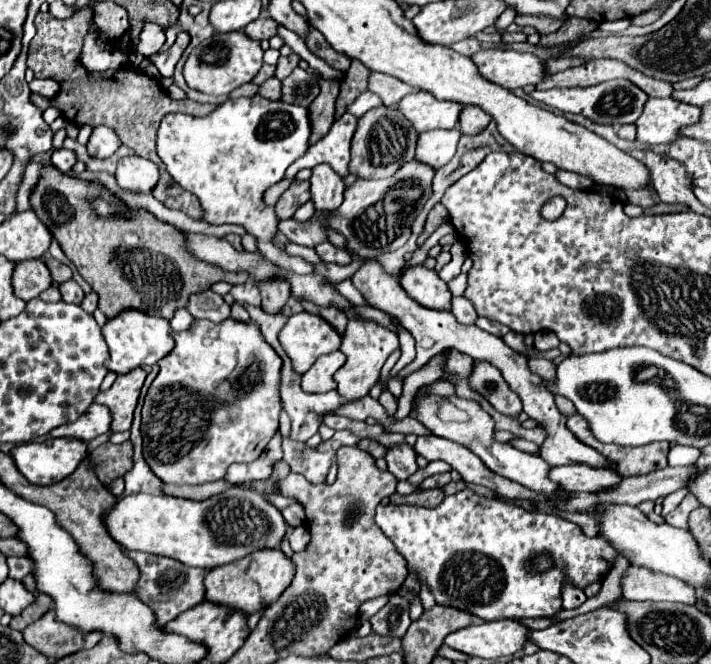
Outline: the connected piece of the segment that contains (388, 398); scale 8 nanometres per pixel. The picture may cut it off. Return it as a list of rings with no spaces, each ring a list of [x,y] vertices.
[[[383,391],[378,401],[383,405],[389,416],[394,415],[398,407],[398,400],[389,391]]]

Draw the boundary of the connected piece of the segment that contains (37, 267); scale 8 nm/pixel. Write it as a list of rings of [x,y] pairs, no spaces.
[[[26,260],[16,264],[12,274],[12,288],[14,288],[14,294],[24,302],[38,298],[40,292],[44,292],[50,284],[52,284],[52,278],[42,260]]]

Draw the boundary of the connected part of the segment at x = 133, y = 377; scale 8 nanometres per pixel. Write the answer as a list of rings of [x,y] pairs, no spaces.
[[[136,368],[128,374],[120,374],[112,388],[98,392],[94,402],[108,406],[112,414],[112,432],[124,432],[130,430],[132,414],[140,396],[140,388],[146,380],[146,372],[142,368]]]

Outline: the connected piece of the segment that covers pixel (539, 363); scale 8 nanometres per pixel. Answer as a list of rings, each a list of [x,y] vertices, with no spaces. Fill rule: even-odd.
[[[532,358],[528,364],[530,364],[530,370],[532,370],[534,374],[538,374],[540,378],[544,378],[544,380],[554,380],[554,368],[556,368],[556,364],[554,364],[552,360],[544,360],[544,358],[534,360],[534,358]]]

